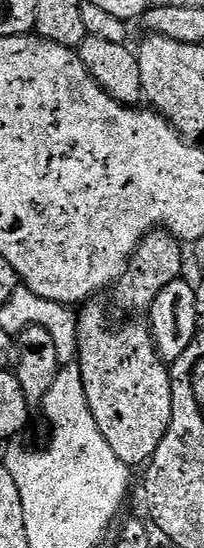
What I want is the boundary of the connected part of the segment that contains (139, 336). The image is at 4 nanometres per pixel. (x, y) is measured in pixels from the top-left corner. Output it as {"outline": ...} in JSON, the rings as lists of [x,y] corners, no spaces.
{"outline":[[[97,303],[86,304],[77,319],[77,361],[87,403],[111,451],[119,455],[124,465],[145,467],[155,455],[159,443],[163,443],[163,435],[167,435],[171,423],[170,366],[158,355],[148,324],[112,329],[104,307],[93,304]]]}

